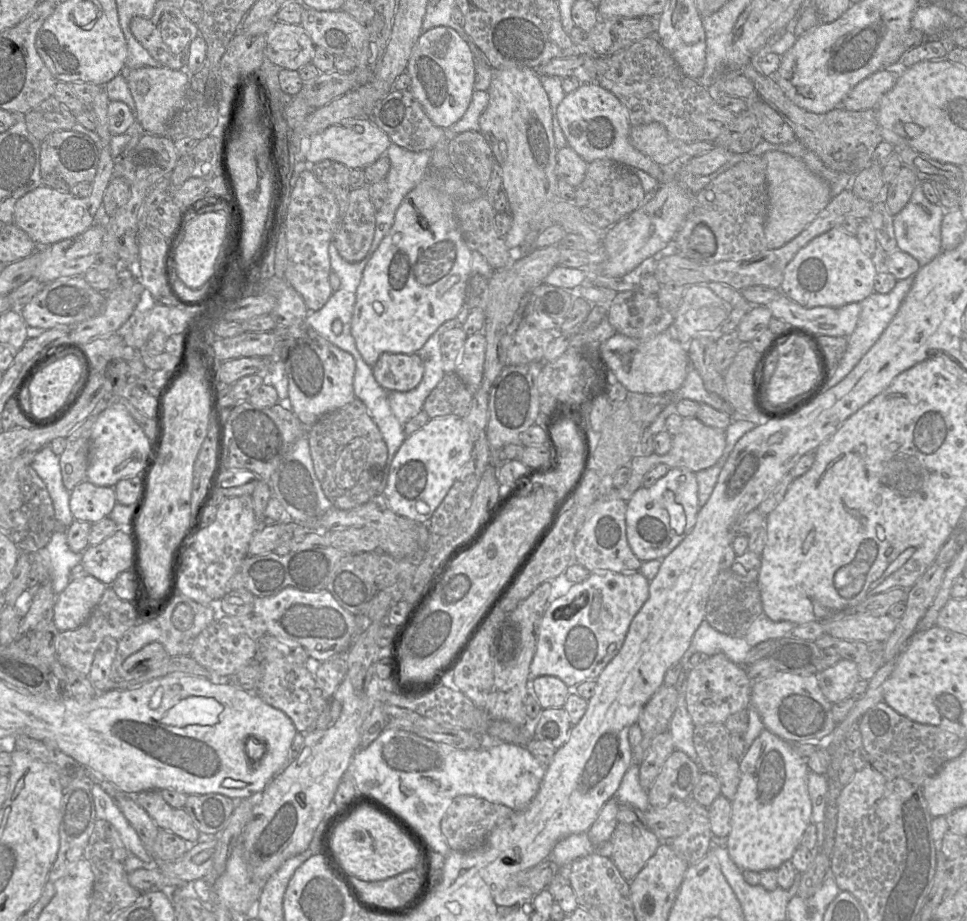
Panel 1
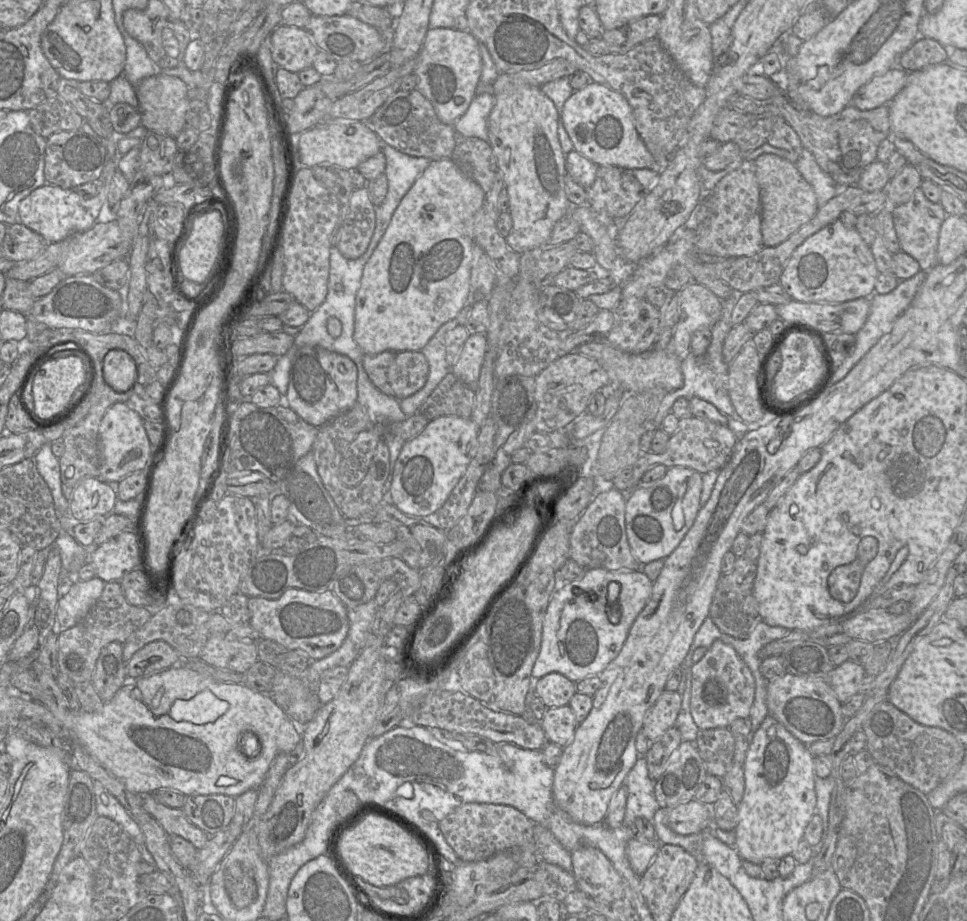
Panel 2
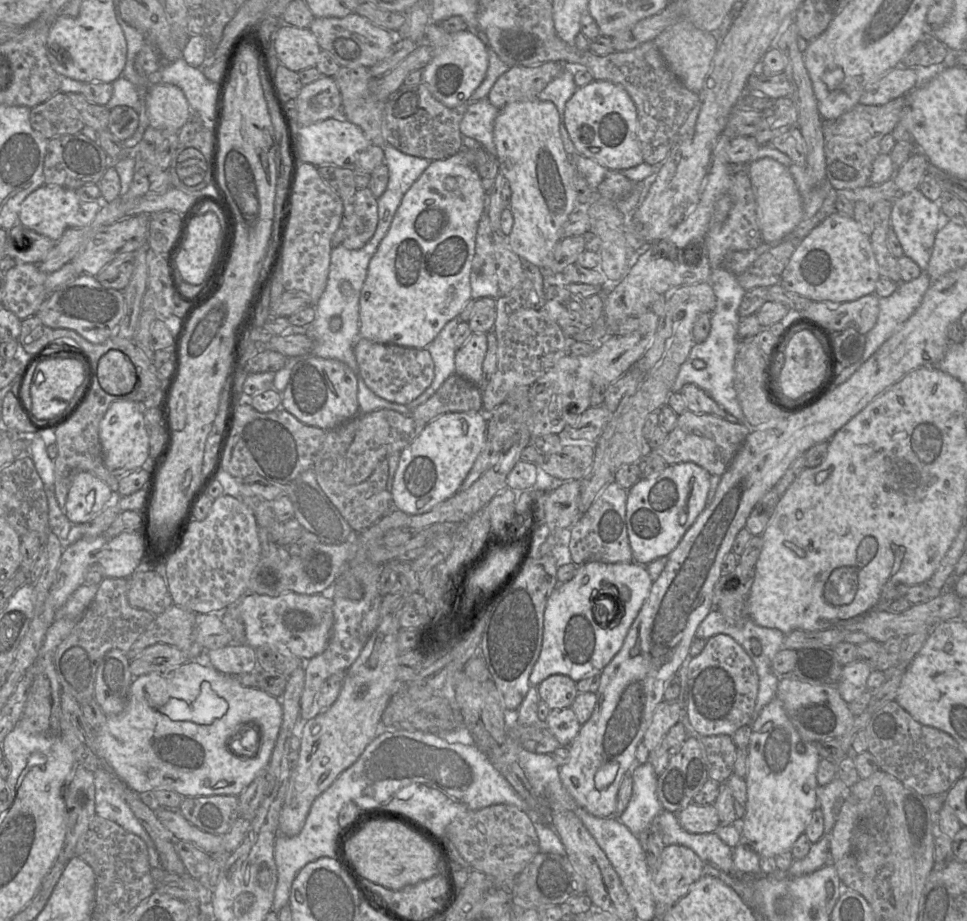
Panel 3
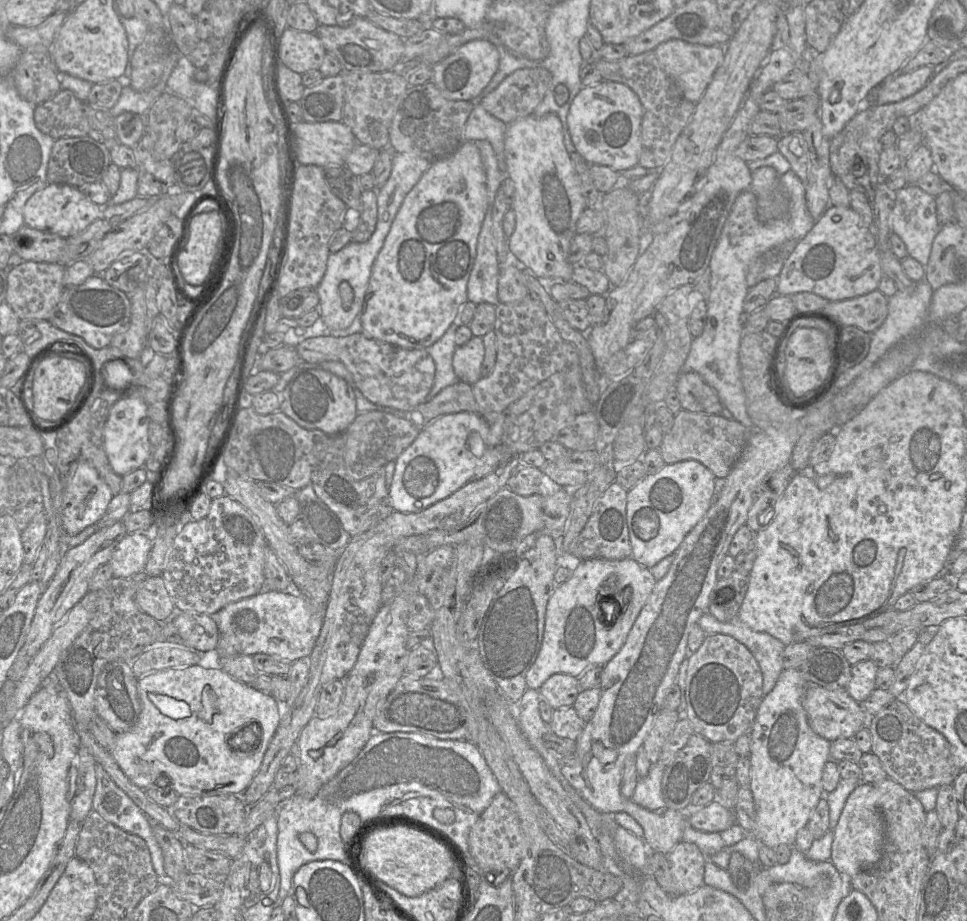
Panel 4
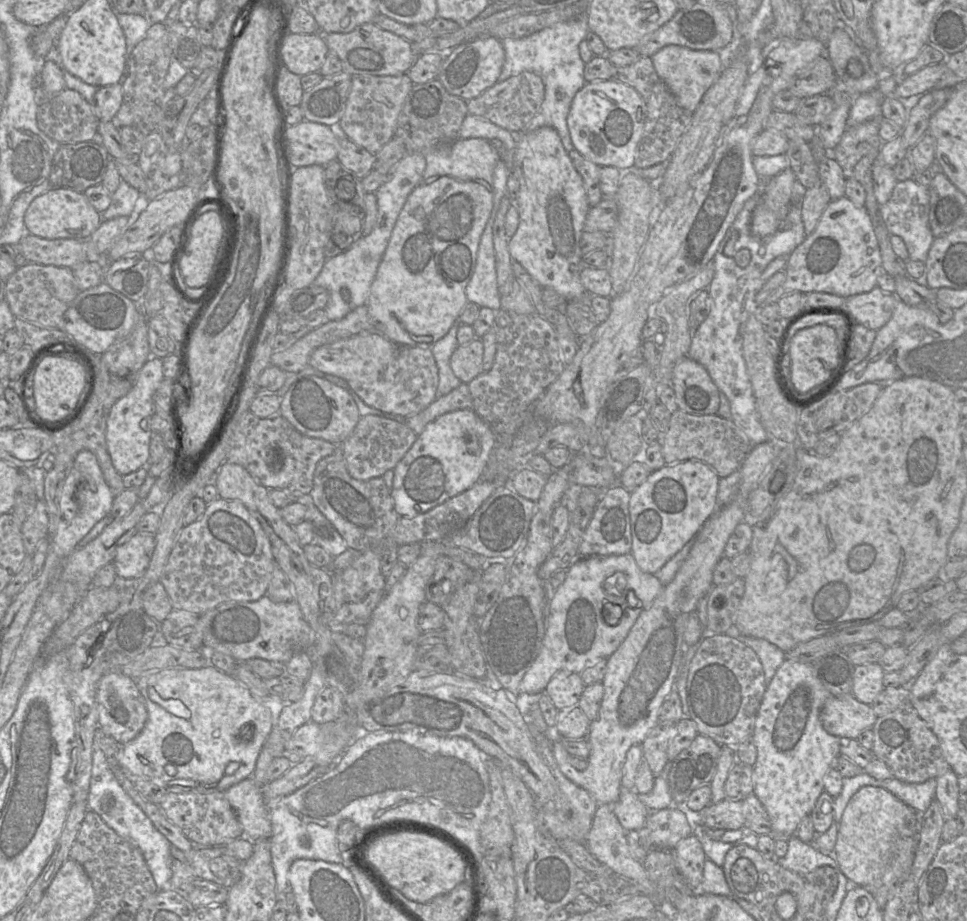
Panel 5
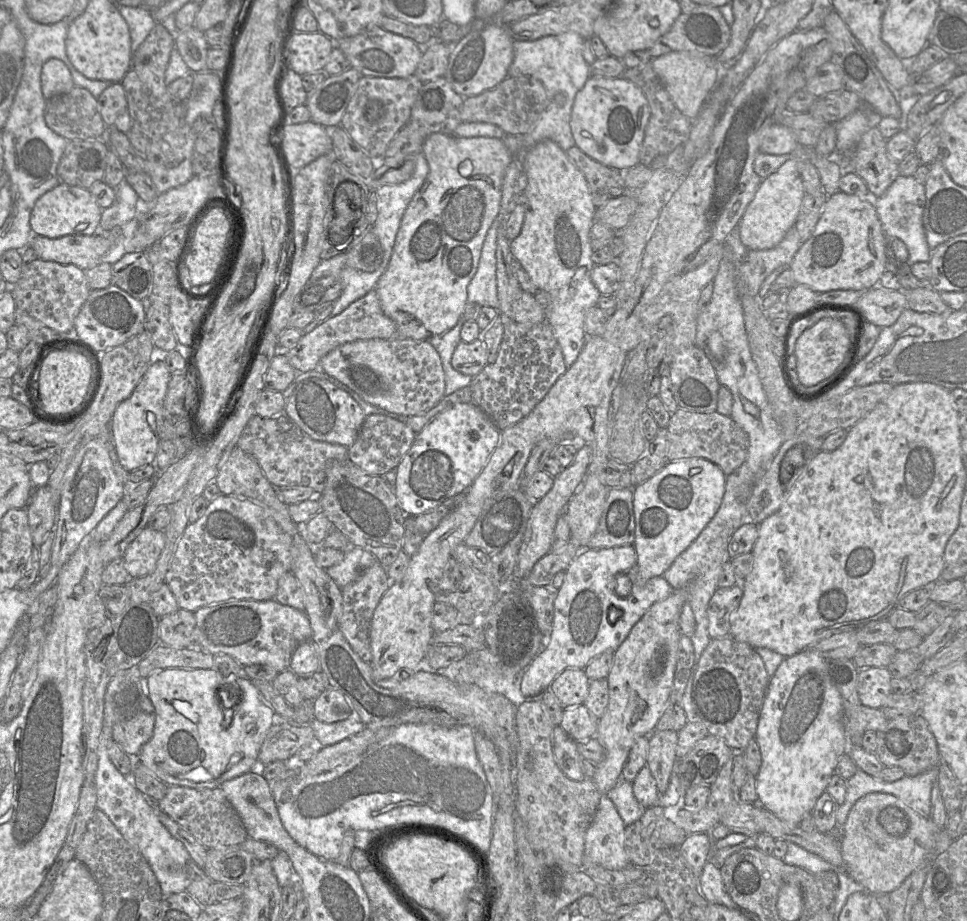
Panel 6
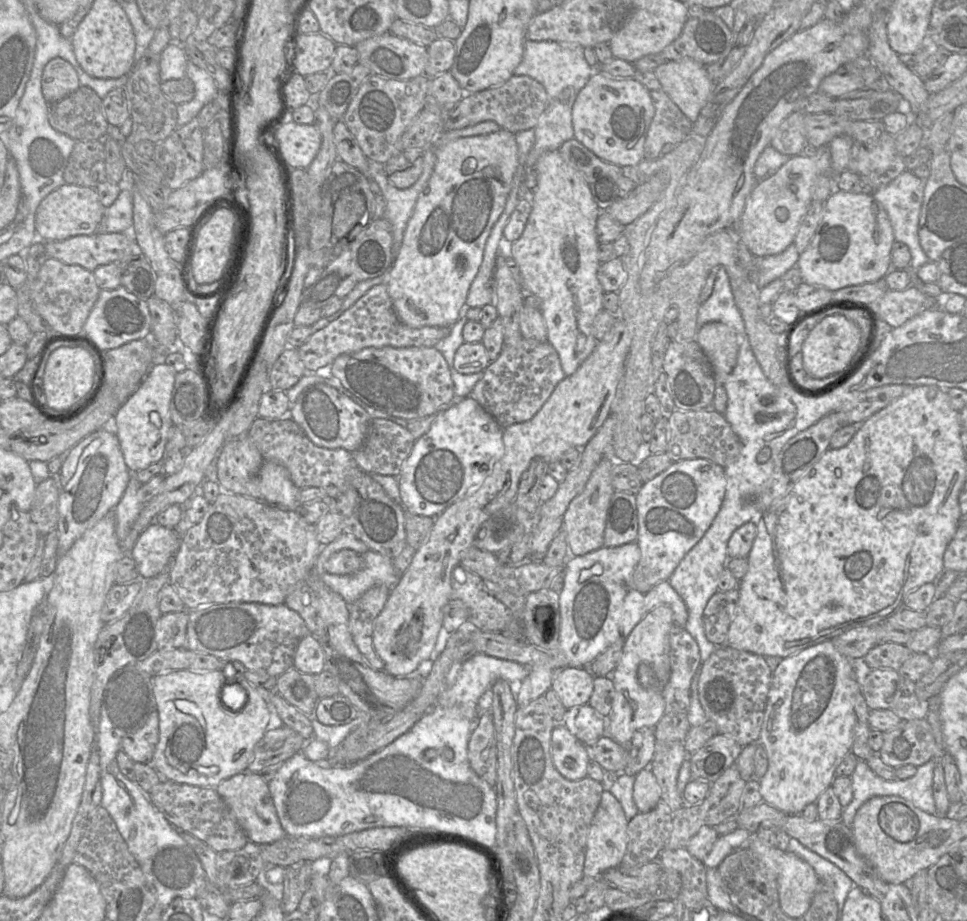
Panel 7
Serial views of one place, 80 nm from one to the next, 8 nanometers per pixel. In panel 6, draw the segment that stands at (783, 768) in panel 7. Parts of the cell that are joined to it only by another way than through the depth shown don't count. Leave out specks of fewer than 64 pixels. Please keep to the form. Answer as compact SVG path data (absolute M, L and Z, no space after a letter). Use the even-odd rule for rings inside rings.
M813 649L785 657L769 680L755 736L762 756L760 771L755 777L756 792L758 804L790 827L799 826L804 814L812 812L818 798L826 791L839 758L849 748L843 714L841 695L829 676L828 660Z

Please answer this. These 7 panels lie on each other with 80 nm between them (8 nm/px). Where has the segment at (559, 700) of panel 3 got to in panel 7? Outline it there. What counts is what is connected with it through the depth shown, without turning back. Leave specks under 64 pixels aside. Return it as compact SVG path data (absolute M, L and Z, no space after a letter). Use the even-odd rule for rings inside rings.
M567 666L558 670L551 688L566 709L588 704L594 687L594 675L588 667Z

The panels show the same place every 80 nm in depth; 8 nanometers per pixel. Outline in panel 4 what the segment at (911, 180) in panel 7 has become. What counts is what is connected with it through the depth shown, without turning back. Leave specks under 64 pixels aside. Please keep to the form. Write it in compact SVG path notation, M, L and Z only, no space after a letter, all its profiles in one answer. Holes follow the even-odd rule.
M908 184L897 190L894 207L889 216L889 226L891 232L899 236L905 244L908 256L925 267L929 260L933 240L940 229L935 197L923 191L916 184Z

